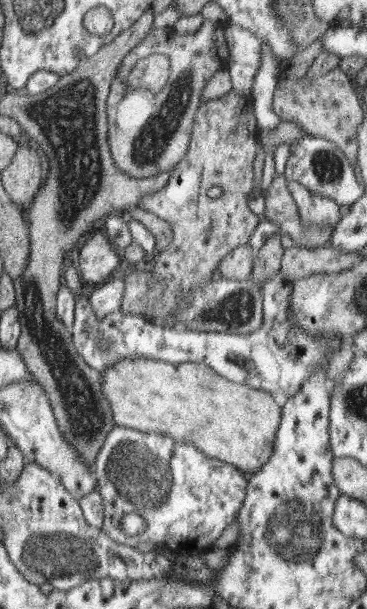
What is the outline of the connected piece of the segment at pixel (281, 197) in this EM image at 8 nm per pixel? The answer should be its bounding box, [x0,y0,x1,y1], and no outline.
[263,174,332,249]

